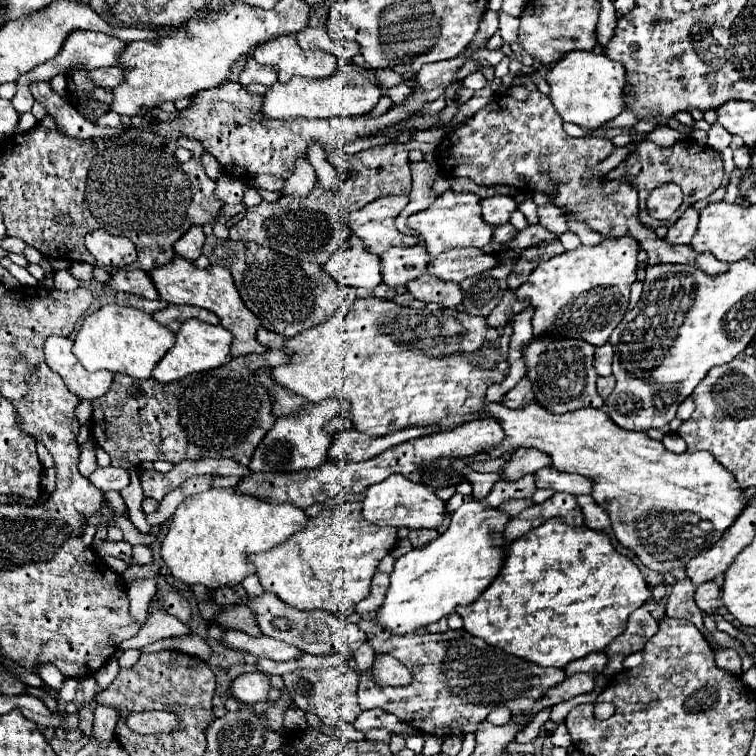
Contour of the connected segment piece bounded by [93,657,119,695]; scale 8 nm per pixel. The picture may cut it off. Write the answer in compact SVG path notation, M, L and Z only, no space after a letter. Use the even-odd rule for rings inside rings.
M109 659L109 663L105 667L101 667L93 677L97 681L97 687L95 687L95 695L99 695L99 691L103 691L105 687L109 687L109 683L117 677L117 671L119 671L119 665L117 665L117 659Z

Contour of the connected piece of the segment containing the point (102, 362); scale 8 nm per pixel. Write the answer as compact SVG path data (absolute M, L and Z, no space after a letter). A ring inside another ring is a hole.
M117 303L103 305L99 311L85 317L75 335L73 353L87 371L111 371L135 379L149 379L155 365L175 345L175 333L155 323L155 319L139 309L121 307Z

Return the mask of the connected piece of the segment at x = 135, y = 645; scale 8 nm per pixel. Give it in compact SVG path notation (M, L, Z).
M153 597L151 605L149 605L149 619L147 623L139 629L139 633L135 637L131 637L129 641L121 643L121 649L141 649L149 643L155 643L159 639L167 639L167 637L181 637L181 635L189 635L189 627L181 621L177 621L173 615L169 615L161 605L157 605L159 599Z

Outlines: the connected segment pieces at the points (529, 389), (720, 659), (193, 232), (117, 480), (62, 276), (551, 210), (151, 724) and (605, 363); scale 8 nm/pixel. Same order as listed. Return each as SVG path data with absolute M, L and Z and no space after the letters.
M523 377L523 379L505 395L503 405L517 409L517 407L523 407L523 405L529 403L529 401L533 401L533 385L529 383L529 379Z
M713 647L715 651L715 663L719 669L729 671L731 675L741 675L741 657L735 649L727 649L727 647Z
M193 225L177 243L175 243L175 253L183 259L189 259L189 261L195 261L199 255L201 255L201 249L203 249L203 243L205 243L205 235L203 235L203 229L201 225Z
M97 467L91 475L89 475L89 481L101 489L101 491L109 491L109 489L115 489L115 491L121 491L129 485L129 471L127 469L117 469L117 467Z
M69 269L57 271L53 277L53 287L59 291L73 291L79 287L79 281L69 273Z
M553 203L539 205L537 211L539 211L539 225L543 225L545 229L549 229L555 235L563 235L567 231L565 215L561 213L561 209L557 205L553 205Z
M143 711L129 715L127 725L135 733L161 733L177 729L179 719L167 711Z
M605 343L603 347L597 347L595 351L595 371L597 375L605 377L605 375L611 375L611 359L613 359L613 347L611 343Z

